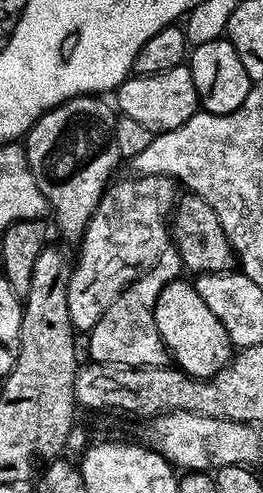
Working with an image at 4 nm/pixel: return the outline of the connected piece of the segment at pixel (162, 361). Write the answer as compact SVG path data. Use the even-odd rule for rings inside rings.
M174 246L164 248L162 254L158 254L158 262L154 262L154 266L143 272L129 288L120 291L114 302L110 302L106 314L98 318L86 336L87 359L91 363L121 364L124 368L162 368L169 363L168 347L162 342L154 322L154 306L161 290L181 275L182 269L176 265L179 256Z

